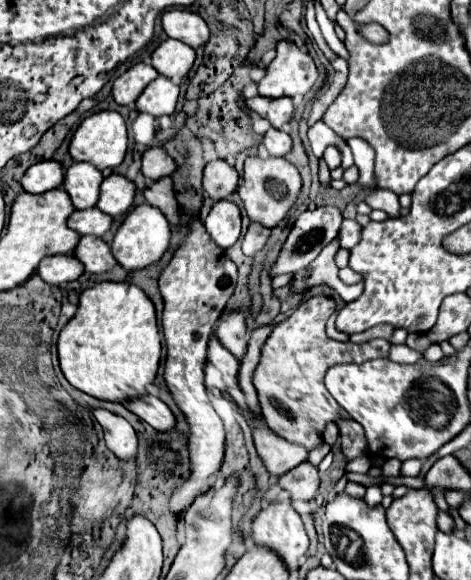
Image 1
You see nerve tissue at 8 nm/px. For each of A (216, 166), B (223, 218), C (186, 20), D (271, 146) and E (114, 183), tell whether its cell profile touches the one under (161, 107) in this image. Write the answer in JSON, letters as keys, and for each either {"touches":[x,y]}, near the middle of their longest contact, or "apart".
{"A":"apart","B":"apart","C":"apart","D":"apart","E":"apart"}

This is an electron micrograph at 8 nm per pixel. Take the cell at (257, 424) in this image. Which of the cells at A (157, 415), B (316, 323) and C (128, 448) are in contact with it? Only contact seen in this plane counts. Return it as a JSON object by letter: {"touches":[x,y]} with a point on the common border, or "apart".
{"A":"apart","B":{"touches":[281,435]},"C":"apart"}

